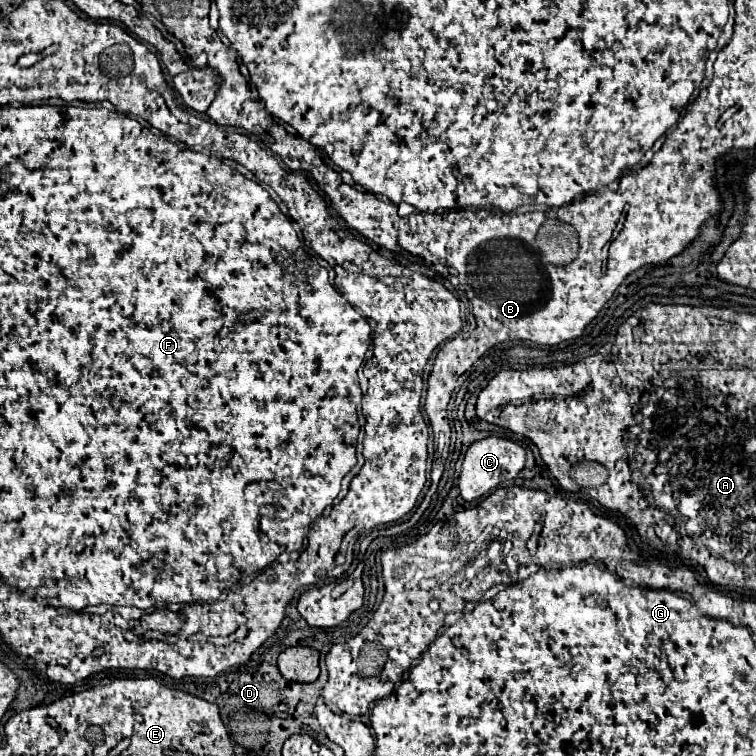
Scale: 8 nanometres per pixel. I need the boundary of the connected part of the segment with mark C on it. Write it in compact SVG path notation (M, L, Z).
M485 437L481 441L471 443L469 449L467 449L467 453L465 453L461 475L459 475L461 497L465 501L481 499L489 491L493 491L501 481L513 479L523 469L523 465L525 465L525 449L521 445L509 441L509 439L503 439L503 437Z

